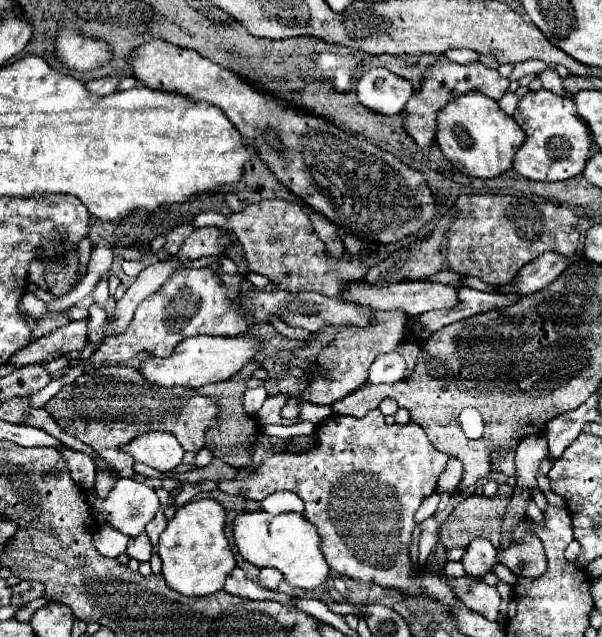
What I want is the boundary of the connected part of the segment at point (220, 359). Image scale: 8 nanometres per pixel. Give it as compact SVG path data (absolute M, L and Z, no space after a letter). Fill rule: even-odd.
M196 336L182 340L172 356L168 358L158 358L158 356L148 356L140 366L138 372L144 376L144 380L162 386L162 388L174 388L174 386L184 386L184 388L200 388L204 384L212 382L222 382L228 380L232 374L236 374L248 360L254 358L258 350L258 340L256 338L222 338L222 336Z

